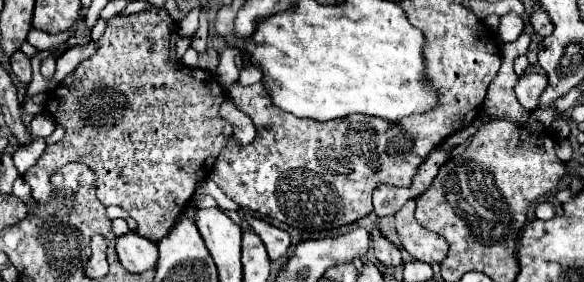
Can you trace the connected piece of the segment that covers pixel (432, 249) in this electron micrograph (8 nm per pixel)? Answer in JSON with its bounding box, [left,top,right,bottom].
[395,199,447,263]

